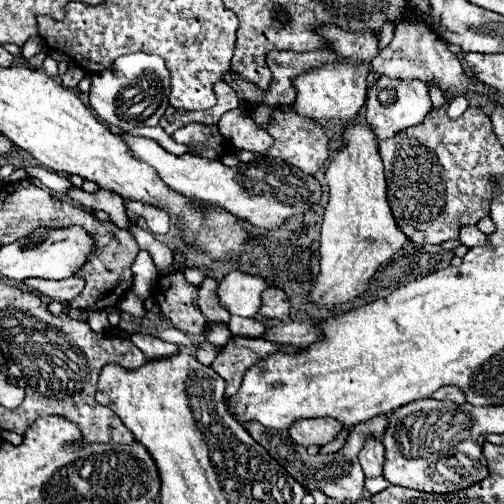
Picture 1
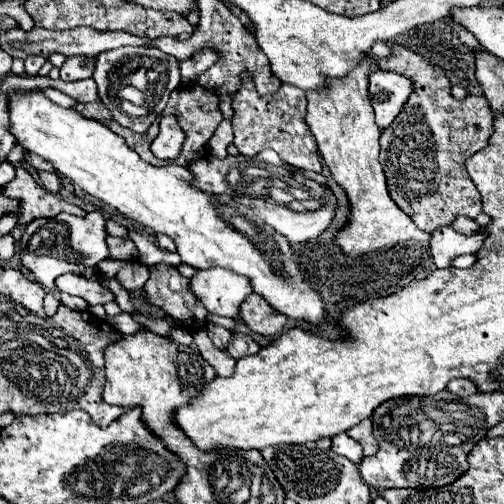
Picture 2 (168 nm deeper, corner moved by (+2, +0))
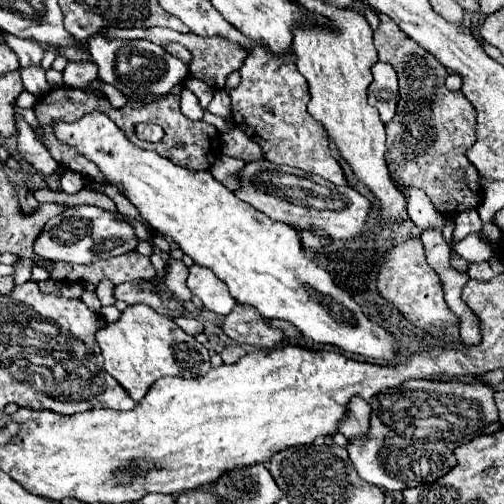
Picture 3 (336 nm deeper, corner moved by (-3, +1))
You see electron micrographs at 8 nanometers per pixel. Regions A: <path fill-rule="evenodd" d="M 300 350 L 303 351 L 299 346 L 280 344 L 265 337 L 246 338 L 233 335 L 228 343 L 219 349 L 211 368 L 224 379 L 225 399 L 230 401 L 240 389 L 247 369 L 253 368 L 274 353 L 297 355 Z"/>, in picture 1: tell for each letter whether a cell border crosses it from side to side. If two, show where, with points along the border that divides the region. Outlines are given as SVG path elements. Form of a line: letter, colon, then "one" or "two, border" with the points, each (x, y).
A: one

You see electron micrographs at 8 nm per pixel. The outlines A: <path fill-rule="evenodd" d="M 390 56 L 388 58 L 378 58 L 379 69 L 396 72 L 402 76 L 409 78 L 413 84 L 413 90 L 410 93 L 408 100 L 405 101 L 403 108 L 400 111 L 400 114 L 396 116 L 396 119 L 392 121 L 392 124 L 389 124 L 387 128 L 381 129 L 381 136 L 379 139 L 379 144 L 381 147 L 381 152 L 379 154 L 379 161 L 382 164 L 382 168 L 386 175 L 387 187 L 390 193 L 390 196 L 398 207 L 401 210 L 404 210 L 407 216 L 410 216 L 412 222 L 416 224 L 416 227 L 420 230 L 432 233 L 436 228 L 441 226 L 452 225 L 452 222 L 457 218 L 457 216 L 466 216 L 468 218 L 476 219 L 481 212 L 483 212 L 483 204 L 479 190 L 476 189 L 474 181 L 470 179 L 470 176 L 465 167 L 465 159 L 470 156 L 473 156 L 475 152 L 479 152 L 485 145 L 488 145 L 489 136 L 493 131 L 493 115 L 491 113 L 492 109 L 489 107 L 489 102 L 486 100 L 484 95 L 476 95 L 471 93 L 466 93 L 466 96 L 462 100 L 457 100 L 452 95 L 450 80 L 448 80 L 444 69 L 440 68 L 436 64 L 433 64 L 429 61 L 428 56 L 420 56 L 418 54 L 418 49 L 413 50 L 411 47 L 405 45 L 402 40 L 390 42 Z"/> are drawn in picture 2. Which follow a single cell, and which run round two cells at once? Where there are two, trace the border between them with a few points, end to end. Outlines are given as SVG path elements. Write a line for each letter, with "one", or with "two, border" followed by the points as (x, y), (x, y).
A: one

